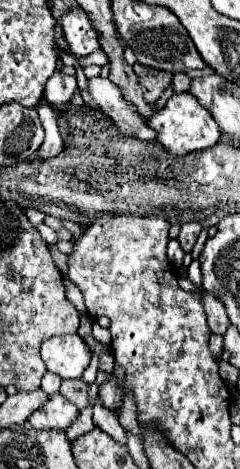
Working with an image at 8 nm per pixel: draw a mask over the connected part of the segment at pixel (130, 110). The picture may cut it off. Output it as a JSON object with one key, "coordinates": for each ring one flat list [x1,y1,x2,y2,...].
{"coordinates":[[89,78,87,88,91,98,99,104,99,108,117,124,117,128,133,138,153,142,157,140,157,132,143,120,143,116,137,112,135,104,125,100,119,86,115,86,109,78]]}

